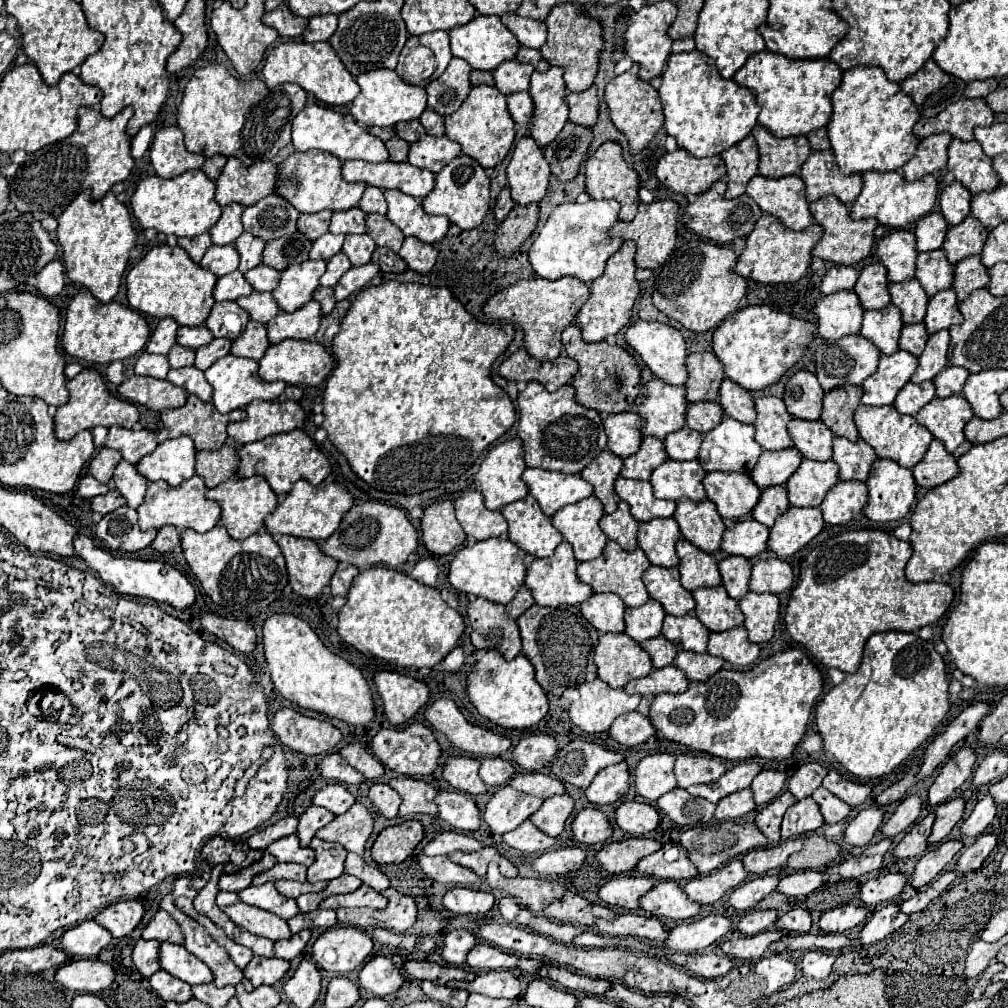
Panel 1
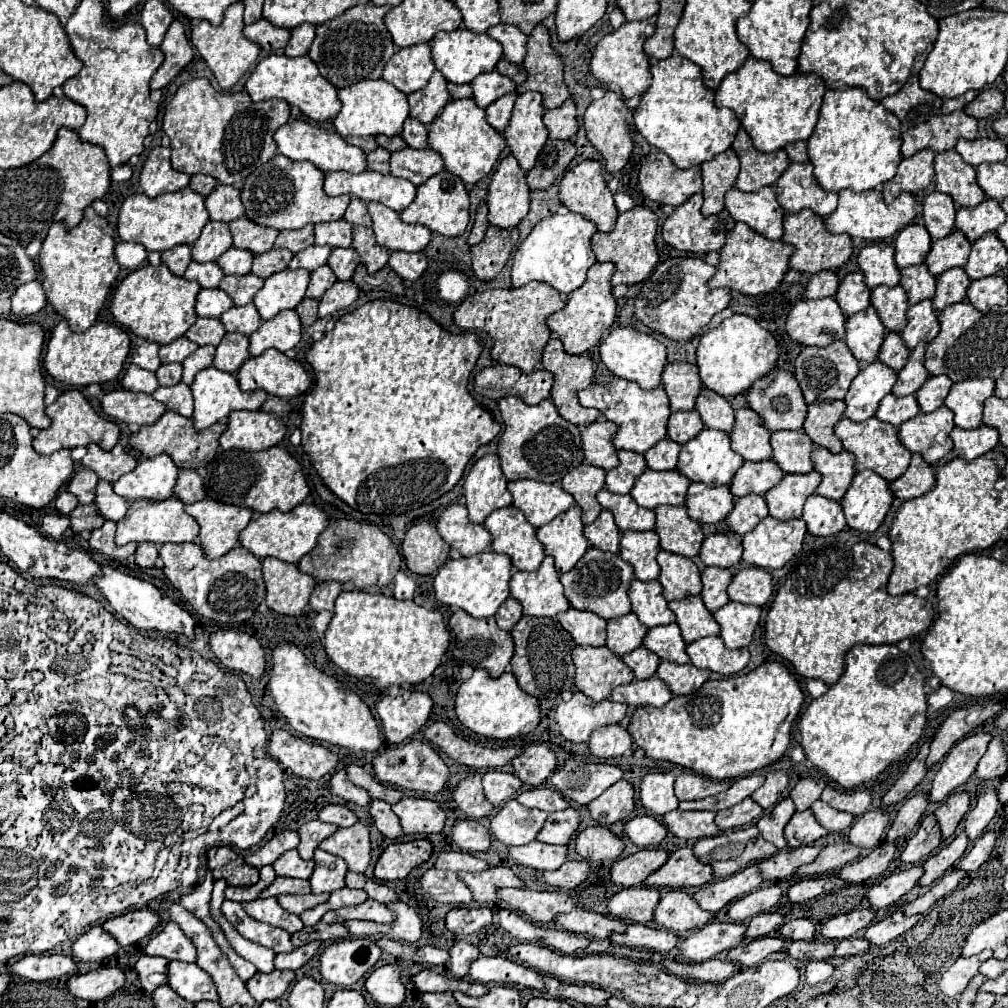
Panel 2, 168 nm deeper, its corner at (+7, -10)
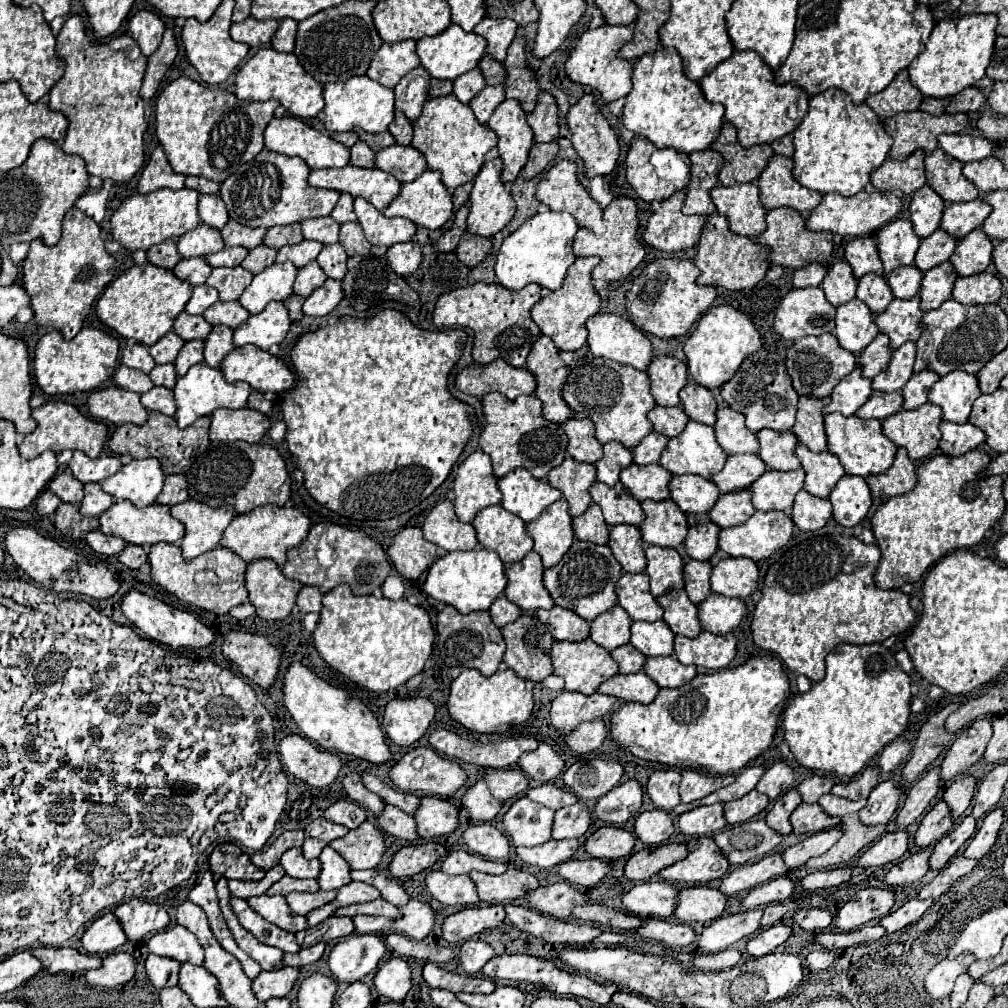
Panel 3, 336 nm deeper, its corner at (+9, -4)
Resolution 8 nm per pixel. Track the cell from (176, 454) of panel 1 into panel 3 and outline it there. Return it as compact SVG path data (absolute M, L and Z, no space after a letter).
M132 460L122 466L114 476L106 478L100 488L116 500L128 500L136 508L154 504L156 496L164 486L164 472L160 472L158 460Z

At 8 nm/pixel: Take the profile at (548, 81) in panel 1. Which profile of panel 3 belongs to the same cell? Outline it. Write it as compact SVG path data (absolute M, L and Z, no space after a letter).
M504 100L486 126L498 136L498 156L504 160L502 166L502 182L512 182L524 168L528 160L528 152L532 148L532 130L528 128L526 114L516 104L516 100Z

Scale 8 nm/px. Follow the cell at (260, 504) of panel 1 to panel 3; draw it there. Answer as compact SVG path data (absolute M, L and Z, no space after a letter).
M186 500L182 504L172 506L170 514L186 528L186 534L180 542L180 550L186 560L214 550L220 542L222 532L236 516L234 508L208 508L206 504L200 504L196 500Z

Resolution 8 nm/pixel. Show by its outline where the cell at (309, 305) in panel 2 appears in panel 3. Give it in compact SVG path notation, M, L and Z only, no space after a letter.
M292 294L292 296L288 296L284 300L284 306L290 312L290 320L300 320L304 316L302 314L302 304L304 304L304 298L302 296L296 296L296 294Z

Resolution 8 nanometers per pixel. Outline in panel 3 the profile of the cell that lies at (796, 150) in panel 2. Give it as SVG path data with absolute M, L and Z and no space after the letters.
M786 134L784 138L780 138L780 140L772 142L770 146L772 146L774 154L784 154L784 156L788 156L788 158L794 154L794 146L792 146L792 134Z

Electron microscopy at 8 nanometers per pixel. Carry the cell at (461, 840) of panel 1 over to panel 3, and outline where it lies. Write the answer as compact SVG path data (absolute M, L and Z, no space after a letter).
M456 850L450 852L448 858L442 860L442 872L448 876L458 876L458 874L470 874L472 870L478 872L486 872L486 874L504 874L508 870L508 866L504 862L492 862L486 860L478 854L468 854L464 850Z

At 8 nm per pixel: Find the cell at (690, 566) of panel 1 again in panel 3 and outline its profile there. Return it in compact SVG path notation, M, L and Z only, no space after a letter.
M648 546L646 548L646 574L650 576L650 594L662 596L668 590L678 590L684 584L684 562L680 554L672 548Z

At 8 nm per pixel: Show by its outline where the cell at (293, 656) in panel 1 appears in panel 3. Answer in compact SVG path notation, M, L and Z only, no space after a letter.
M292 664L284 676L284 706L302 730L302 734L328 752L344 752L370 764L386 764L392 752L374 712L360 700L350 698L342 688L334 688L320 680L304 664Z

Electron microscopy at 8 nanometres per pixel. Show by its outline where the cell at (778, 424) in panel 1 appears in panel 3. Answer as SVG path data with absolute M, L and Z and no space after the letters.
M728 406L716 410L714 432L726 454L758 454L760 450L756 434L744 426L744 416L730 412Z

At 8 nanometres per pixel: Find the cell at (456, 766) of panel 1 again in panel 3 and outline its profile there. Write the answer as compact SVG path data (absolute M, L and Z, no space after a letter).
M484 780L476 782L470 790L466 790L462 804L470 812L470 816L478 822L492 822L502 810L502 802L490 794Z

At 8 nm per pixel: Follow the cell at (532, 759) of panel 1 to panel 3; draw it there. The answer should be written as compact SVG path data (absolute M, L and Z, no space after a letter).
M540 744L536 752L526 752L518 760L520 770L534 782L554 782L564 772L564 760L554 752L552 746Z

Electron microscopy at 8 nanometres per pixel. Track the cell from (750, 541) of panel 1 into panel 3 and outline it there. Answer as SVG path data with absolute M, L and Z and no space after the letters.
M700 522L688 528L688 536L684 540L686 554L694 560L708 560L716 552L716 540L718 540L720 528L712 522Z

